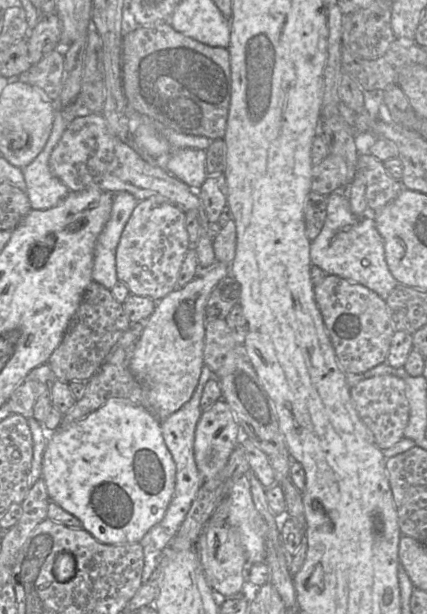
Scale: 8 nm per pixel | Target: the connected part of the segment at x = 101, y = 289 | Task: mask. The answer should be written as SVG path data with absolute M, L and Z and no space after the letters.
M92 280L61 343L53 351L47 364L58 380L88 381L102 366L130 324L123 305L116 301L111 290Z

